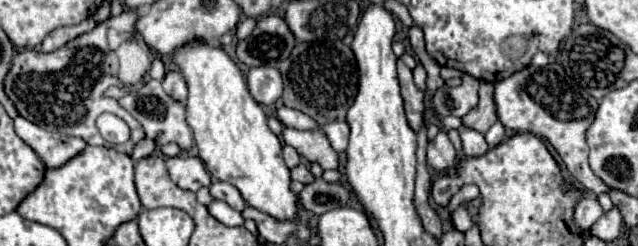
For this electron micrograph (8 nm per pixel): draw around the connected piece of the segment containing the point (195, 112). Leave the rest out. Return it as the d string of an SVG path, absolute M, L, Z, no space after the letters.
M204 40L176 48L172 60L188 84L186 120L210 174L236 186L248 206L278 220L294 220L298 198L290 190L290 170L282 158L282 144L268 128L264 110L250 96L236 62L220 46Z

